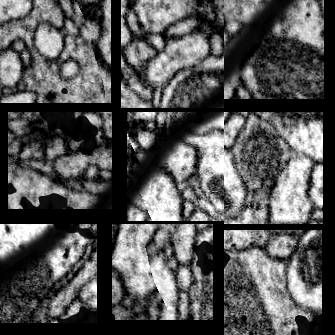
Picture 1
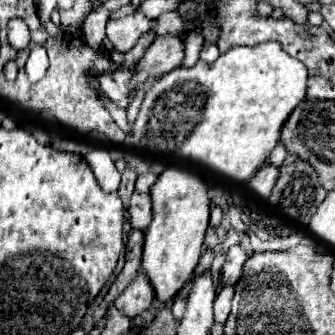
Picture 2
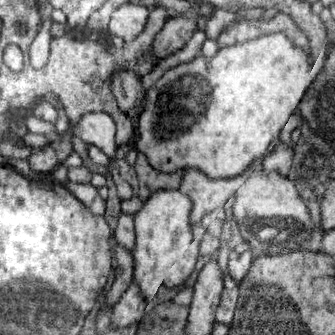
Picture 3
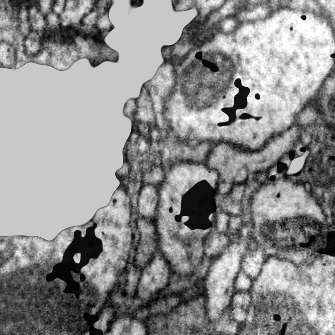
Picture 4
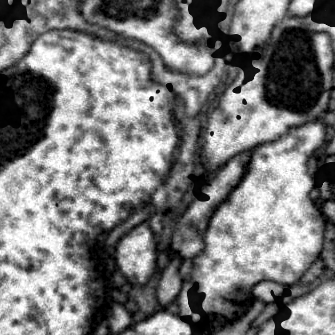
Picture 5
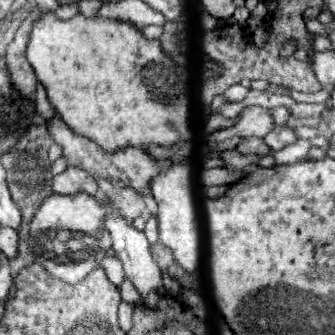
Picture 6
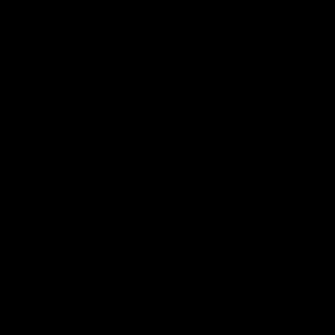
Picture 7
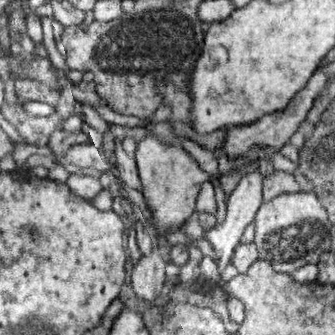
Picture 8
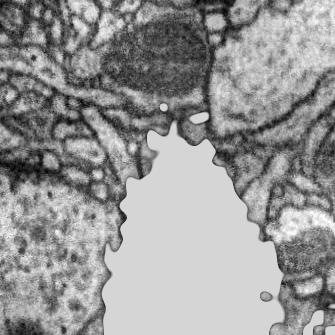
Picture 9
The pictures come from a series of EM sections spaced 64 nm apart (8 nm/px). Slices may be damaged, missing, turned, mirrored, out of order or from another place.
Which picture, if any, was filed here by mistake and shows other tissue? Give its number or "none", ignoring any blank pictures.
5

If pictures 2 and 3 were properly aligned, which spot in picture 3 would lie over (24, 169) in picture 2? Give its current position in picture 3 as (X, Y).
(7, 201)

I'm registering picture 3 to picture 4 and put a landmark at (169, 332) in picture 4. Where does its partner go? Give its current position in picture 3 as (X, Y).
(161, 331)

